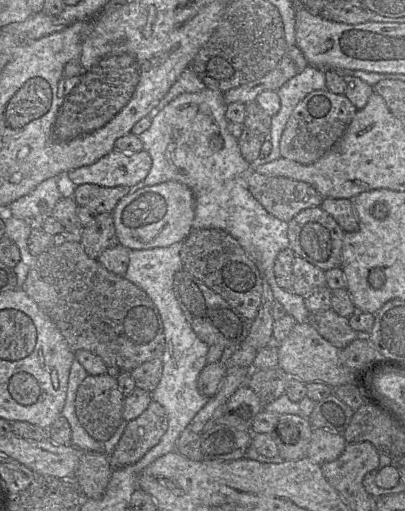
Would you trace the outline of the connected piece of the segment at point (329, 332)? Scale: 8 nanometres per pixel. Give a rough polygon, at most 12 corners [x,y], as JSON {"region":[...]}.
{"region":[[332,308],[307,322],[339,350],[359,336]]}

